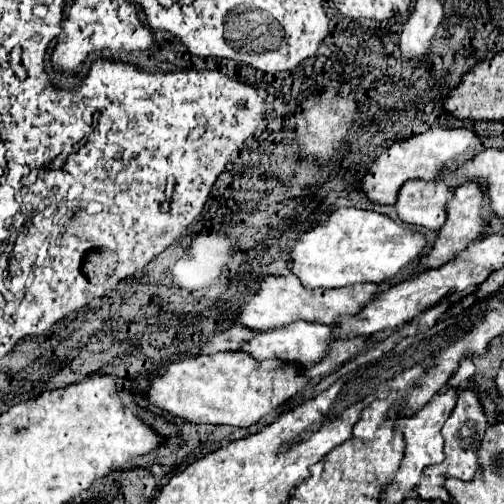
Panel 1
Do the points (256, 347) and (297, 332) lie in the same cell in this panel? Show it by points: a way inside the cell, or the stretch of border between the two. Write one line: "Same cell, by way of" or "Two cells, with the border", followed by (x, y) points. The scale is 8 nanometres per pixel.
Same cell, by way of (289, 337)

